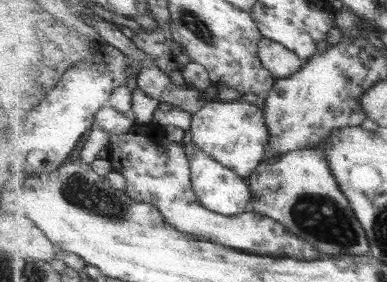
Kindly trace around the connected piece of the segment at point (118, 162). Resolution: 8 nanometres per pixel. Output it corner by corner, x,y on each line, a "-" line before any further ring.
136,133
110,135
108,159
114,170
121,171
127,179
126,194
141,202
150,202
164,215
166,221
179,230
191,233
196,238
218,242
240,251
251,252
262,257
292,257
298,261
316,261
320,251
303,237
292,233
282,222
273,217
258,213
253,209
235,215
225,216
210,211
198,200
191,178
190,157
186,154
186,145
174,145
166,141
160,145
156,139

